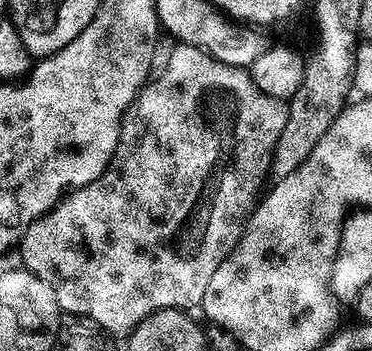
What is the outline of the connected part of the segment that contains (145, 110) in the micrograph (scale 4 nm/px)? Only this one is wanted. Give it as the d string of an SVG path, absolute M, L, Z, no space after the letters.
M174 44L169 50L167 67L139 90L137 98L130 103L127 111L121 116L121 130L113 158L109 161L109 168L103 171L103 175L99 175L99 179L78 189L70 189L50 213L35 219L35 223L27 227L19 242L22 266L39 279L43 279L43 283L47 283L51 291L55 291L55 299L66 314L91 321L110 335L132 333L133 328L140 321L147 319L155 311L196 310L200 306L203 295L207 295L207 286L211 284L219 263L223 263L223 259L231 255L231 251L239 243L241 234L245 232L249 215L262 192L261 184L264 181L266 183L270 176L272 153L275 151L279 135L287 126L288 109L288 104L282 98L272 97L259 91L248 68L223 63L194 45Z

